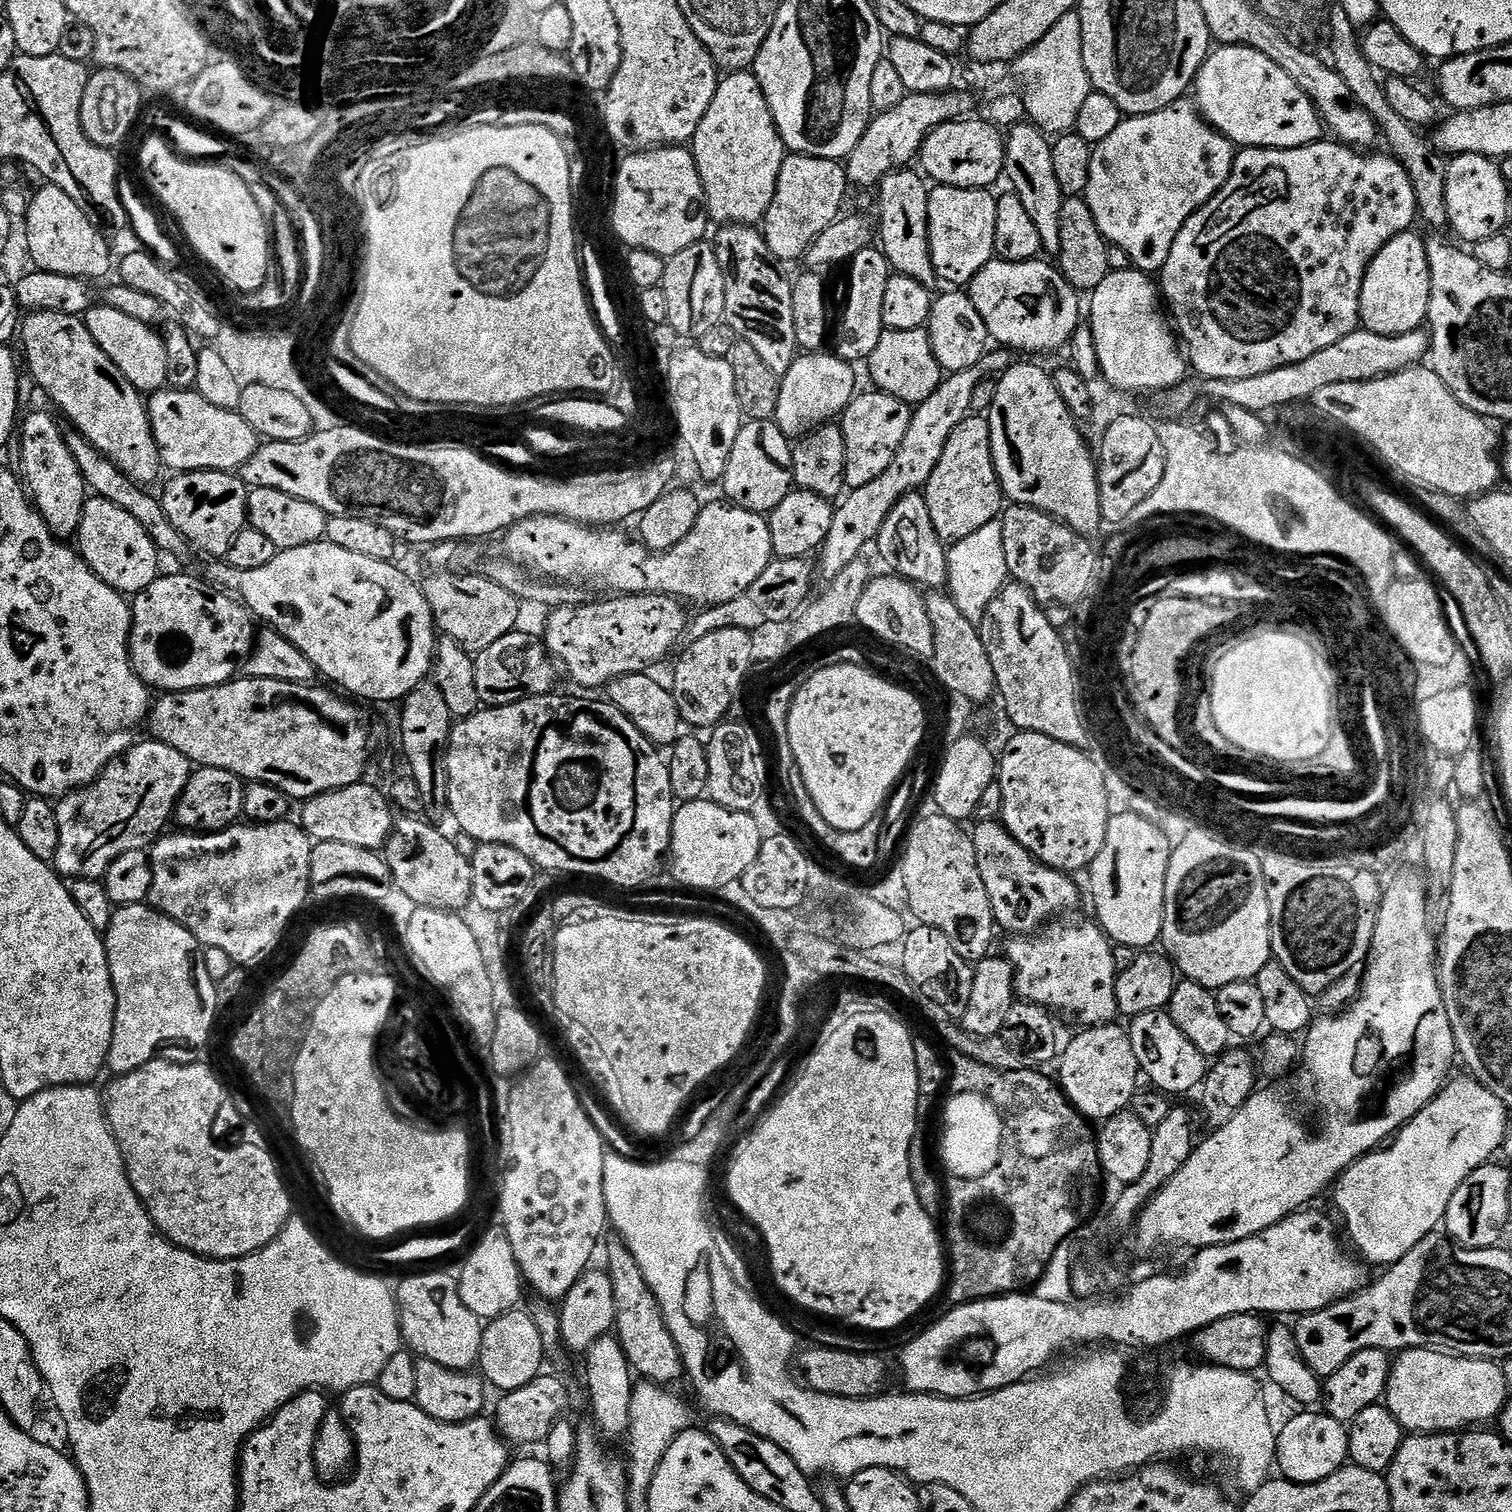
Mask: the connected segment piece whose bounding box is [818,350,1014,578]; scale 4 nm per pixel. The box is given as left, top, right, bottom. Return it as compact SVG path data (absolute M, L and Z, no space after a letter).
M989 350L970 370L953 372L941 379L938 390L926 398L926 402L915 405L910 426L906 430L906 438L902 438L902 446L898 446L898 454L894 454L894 462L886 466L884 473L874 482L866 482L866 486L851 489L839 501L834 511L834 522L830 526L830 534L826 534L824 544L818 549L820 568L828 578L836 577L855 560L861 559L867 544L875 541L882 530L882 522L894 506L911 492L920 492L924 483L934 474L934 466L938 466L938 458L942 458L942 450L946 446L946 438L954 434L954 426L962 422L970 414L970 398L974 398L974 386L978 382L989 379L990 374L1003 374L1014 363L1014 356L1008 350Z

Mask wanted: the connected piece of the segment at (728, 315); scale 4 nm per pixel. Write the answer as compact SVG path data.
M729 224L719 229L714 247L726 282L724 320L739 339L758 350L762 362L779 377L785 376L798 357L795 338L793 285L779 272L764 241L763 231L752 226Z

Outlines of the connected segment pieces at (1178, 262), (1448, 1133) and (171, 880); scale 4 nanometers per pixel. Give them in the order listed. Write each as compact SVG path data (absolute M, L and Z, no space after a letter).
M1339 142L1324 143L1307 144L1301 148L1246 148L1237 151L1232 173L1222 190L1218 190L1208 204L1202 205L1189 218L1186 226L1182 226L1178 238L1174 238L1174 246L1170 246L1170 258L1166 258L1164 267L1158 273L1158 288L1174 321L1175 331L1186 349L1187 363L1200 378L1254 378L1254 374L1266 374L1266 370L1302 362L1302 358L1310 358L1310 354L1318 354L1318 350L1326 350L1326 346L1357 331L1361 327L1362 282L1370 262L1376 257L1378 250L1386 246L1386 242L1390 242L1400 232L1409 231L1413 227L1412 223L1417 223L1414 188L1406 169L1395 156L1372 156L1376 154L1365 154Z
M1463 1075L1464 1076L1458 1077L1457 1080L1455 1080L1455 1078L1449 1079L1444 1087L1440 1089L1440 1093L1438 1093L1411 1122L1404 1125L1404 1127L1396 1133L1394 1139L1387 1147L1383 1150L1369 1152L1368 1155L1363 1156L1361 1160L1355 1160L1354 1163L1342 1173L1340 1179L1336 1181L1334 1185L1334 1193L1336 1192L1336 1208L1340 1211L1341 1218L1344 1219L1344 1228L1348 1231L1349 1237L1347 1236L1347 1239L1350 1241L1350 1244L1350 1239L1352 1239L1353 1245L1351 1244L1351 1247L1359 1253L1365 1265L1384 1264L1383 1266L1391 1266L1397 1264L1402 1258L1406 1258L1406 1254L1410 1254L1410 1250L1414 1250L1414 1246L1418 1246L1418 1242L1422 1242L1422 1238L1433 1235L1433 1233L1443 1225L1444 1215L1450 1206L1450 1198L1454 1198L1454 1190L1458 1190L1458 1186L1462 1186L1462 1182L1466 1181L1466 1178L1469 1178L1470 1174L1478 1170L1479 1167L1489 1163L1489 1161L1493 1159L1494 1156L1492 1155L1494 1155L1495 1152L1497 1155L1497 1153L1503 1149L1504 1136L1510 1130L1510 1124L1508 1124L1508 1116L1510 1116L1509 1109L1505 1108L1503 1102L1486 1086L1482 1086L1471 1075Z
M291 819L270 822L269 824L253 824L251 822L237 822L231 828L223 828L221 832L205 832L197 834L195 832L186 832L176 830L173 836L169 834L161 835L160 839L152 845L150 855L152 857L152 873L154 882L150 886L150 894L147 903L153 908L157 908L162 914L166 914L174 922L181 924L204 948L213 947L221 949L229 954L233 965L252 966L255 960L260 960L264 955L273 953L274 941L277 935L284 934L288 929L288 922L295 918L296 911L303 906L307 900L310 900L310 854L314 843L311 836L300 827L299 823Z

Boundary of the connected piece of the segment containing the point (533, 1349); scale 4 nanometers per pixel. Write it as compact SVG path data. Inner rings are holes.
M527 1311L507 1312L497 1320L489 1320L484 1324L478 1368L493 1389L500 1388L501 1393L518 1390L541 1375L543 1368L540 1367L545 1367L545 1364L542 1334L538 1334L538 1326L534 1326Z

